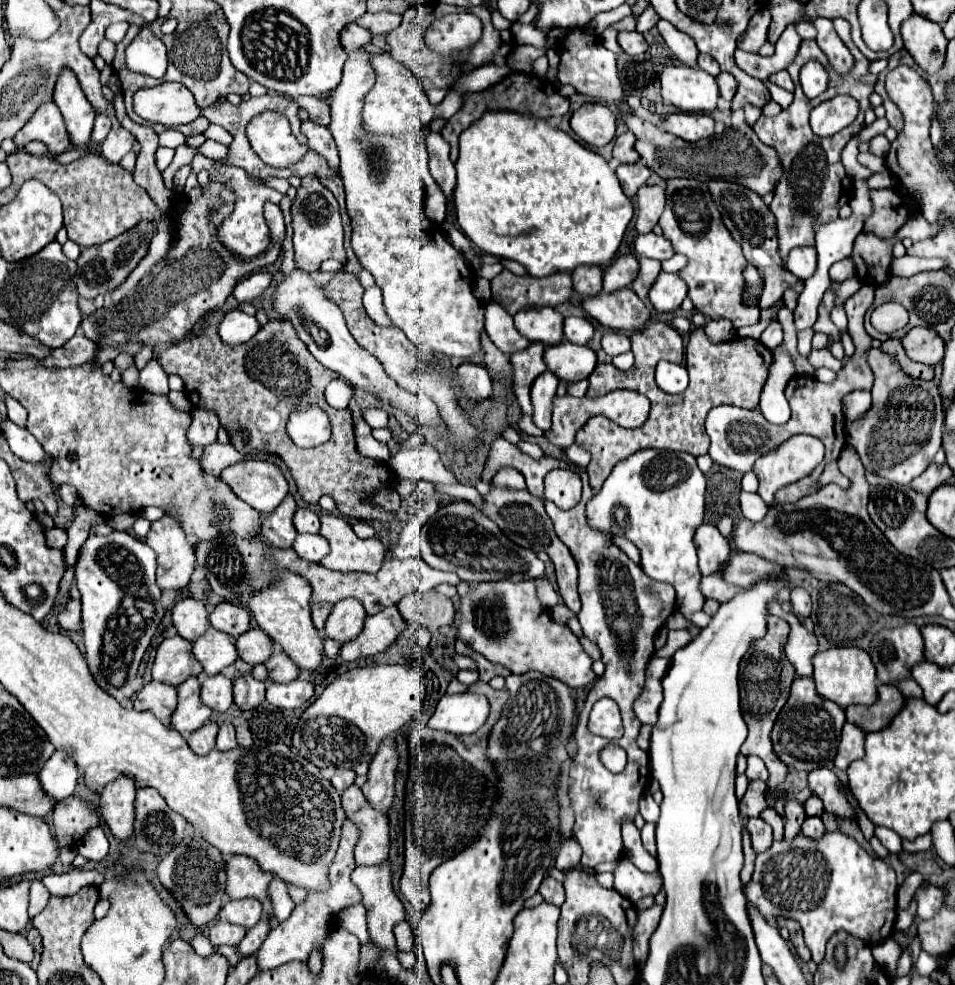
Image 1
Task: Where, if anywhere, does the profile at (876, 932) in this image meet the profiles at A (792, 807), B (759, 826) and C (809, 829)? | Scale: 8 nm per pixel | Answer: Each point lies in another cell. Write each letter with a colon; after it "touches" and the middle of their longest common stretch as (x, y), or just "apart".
A: touches (792, 837)
B: touches (767, 848)
C: touches (811, 837)

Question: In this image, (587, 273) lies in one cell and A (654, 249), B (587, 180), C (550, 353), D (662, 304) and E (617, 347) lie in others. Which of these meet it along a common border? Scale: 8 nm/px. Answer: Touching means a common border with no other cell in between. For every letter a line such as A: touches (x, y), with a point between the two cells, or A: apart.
A: apart
B: touches (585, 265)
C: apart
D: apart
E: apart

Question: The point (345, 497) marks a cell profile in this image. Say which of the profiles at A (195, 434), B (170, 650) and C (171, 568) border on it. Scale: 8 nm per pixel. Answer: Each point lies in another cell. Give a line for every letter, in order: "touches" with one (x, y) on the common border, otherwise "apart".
A: touches (211, 409)
B: apart
C: apart

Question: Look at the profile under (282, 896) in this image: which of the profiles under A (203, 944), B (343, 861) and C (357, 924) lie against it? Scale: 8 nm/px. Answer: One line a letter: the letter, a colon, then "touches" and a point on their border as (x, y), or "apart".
A: apart
B: touches (285, 918)
C: apart

